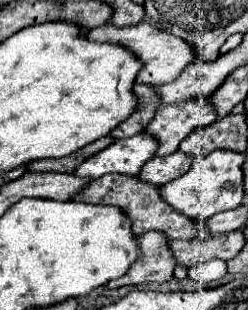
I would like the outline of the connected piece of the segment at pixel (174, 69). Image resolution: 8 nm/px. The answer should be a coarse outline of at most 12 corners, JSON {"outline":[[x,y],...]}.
{"outline":[[150,23],[104,25],[90,39],[132,49],[138,83],[176,81],[196,49]]}

